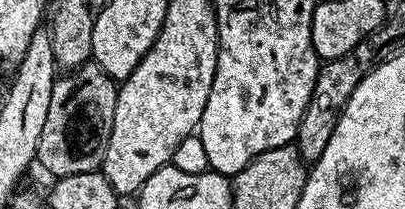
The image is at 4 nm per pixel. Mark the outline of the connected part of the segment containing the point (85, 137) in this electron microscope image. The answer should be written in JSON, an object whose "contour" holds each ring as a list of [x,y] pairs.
{"contour":[[[97,63],[84,64],[59,76],[52,87],[52,104],[48,107],[48,119],[44,119],[44,131],[40,131],[37,164],[42,164],[54,179],[95,172],[104,159],[108,135],[112,135],[112,115],[116,115],[117,98],[118,85]]]}

